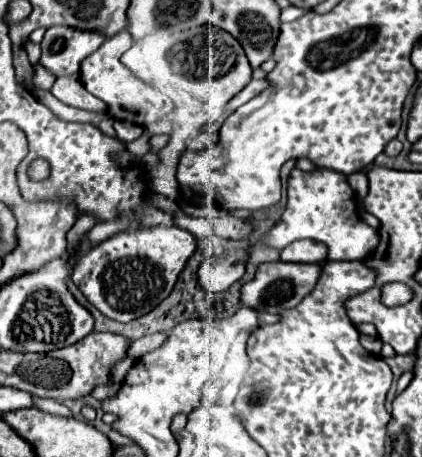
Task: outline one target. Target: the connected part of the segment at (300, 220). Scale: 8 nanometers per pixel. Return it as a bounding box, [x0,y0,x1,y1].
[258,167,380,261]

